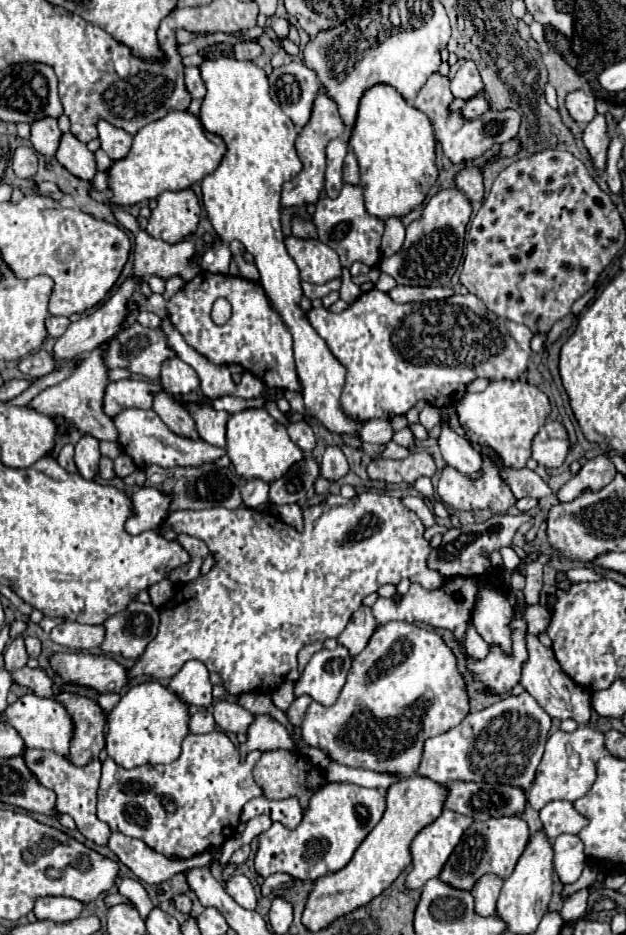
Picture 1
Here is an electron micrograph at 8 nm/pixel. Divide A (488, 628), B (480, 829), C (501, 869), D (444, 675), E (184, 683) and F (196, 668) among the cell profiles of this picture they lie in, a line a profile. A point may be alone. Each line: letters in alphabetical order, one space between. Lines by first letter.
A
B C
D
E F

